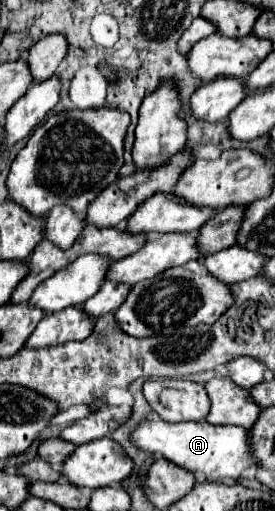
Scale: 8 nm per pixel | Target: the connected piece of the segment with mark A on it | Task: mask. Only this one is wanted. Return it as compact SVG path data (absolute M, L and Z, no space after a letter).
M155 418L141 422L139 428L133 432L131 440L135 446L139 446L145 452L163 454L169 462L177 466L183 466L191 472L203 472L211 482L235 484L247 468L259 466L257 458L253 458L249 430L241 426L213 426L205 420L169 424Z

